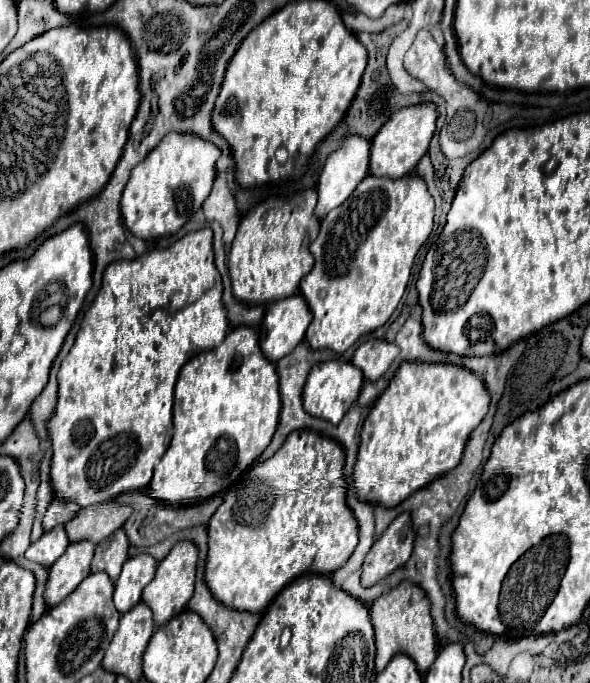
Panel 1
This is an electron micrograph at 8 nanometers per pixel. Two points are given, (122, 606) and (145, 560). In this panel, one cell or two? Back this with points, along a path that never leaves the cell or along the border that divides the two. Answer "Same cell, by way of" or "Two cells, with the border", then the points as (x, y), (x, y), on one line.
Same cell, by way of (124, 575)

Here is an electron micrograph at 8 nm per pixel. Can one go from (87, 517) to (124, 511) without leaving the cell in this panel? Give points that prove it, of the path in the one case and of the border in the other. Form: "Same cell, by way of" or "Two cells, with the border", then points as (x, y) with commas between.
Same cell, by way of (106, 518)

